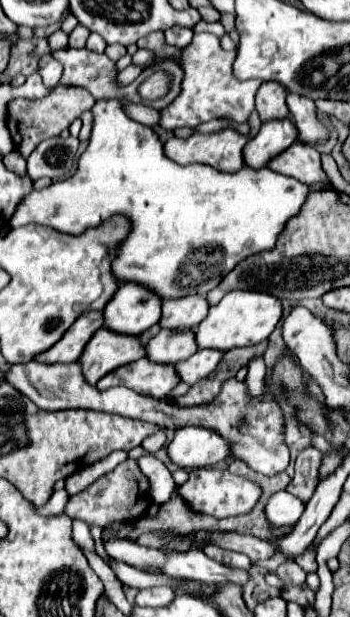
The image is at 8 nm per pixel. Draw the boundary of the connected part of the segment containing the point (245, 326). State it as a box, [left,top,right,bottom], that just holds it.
[196,290,282,350]

